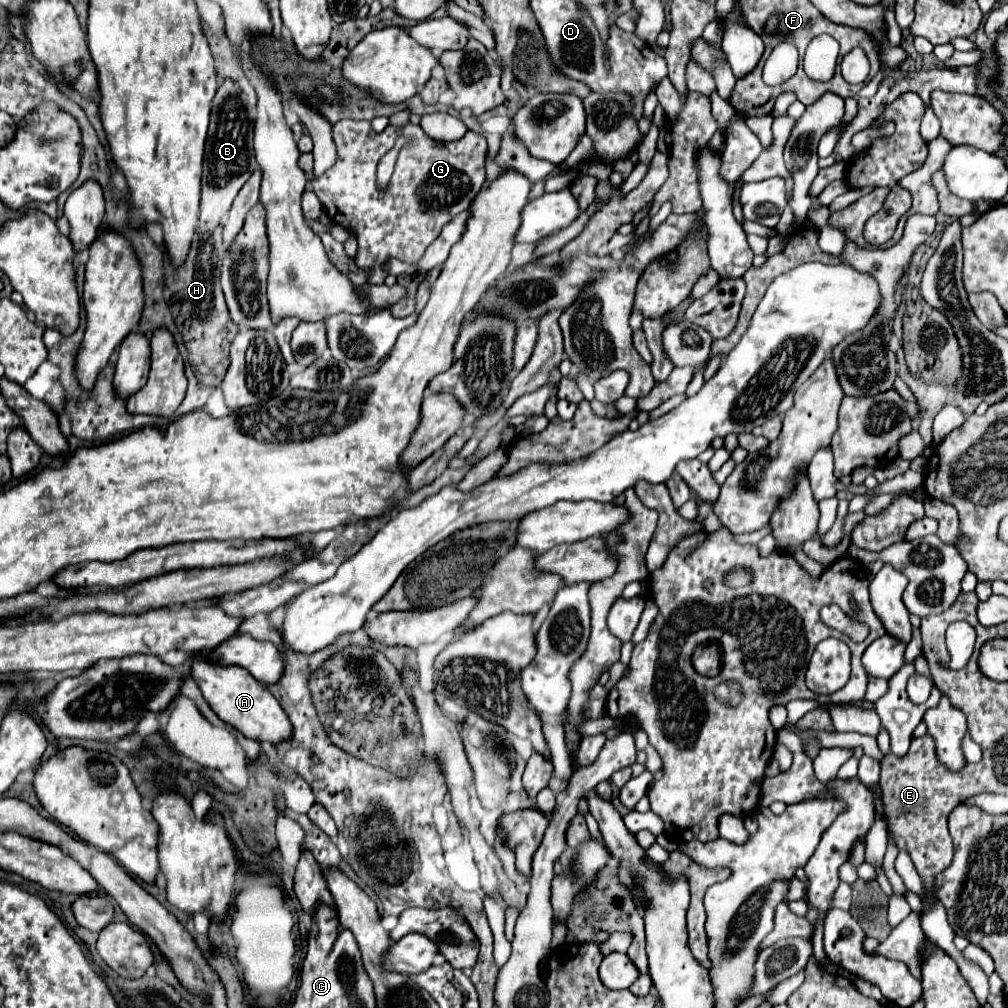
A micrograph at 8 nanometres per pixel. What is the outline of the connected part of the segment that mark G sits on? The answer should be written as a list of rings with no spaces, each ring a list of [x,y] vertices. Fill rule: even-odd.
[[[342,119],[334,125],[334,143],[338,161],[322,177],[310,179],[310,187],[322,201],[330,221],[356,233],[358,253],[354,261],[366,273],[384,275],[382,265],[388,257],[416,263],[426,247],[438,239],[442,227],[464,211],[484,185],[486,139],[474,131],[458,141],[440,143],[426,137],[422,127],[410,121],[402,127],[388,125],[382,133],[376,133],[370,121]],[[398,135],[410,137],[412,143],[400,149],[388,187],[378,189],[378,161],[392,149]]]

